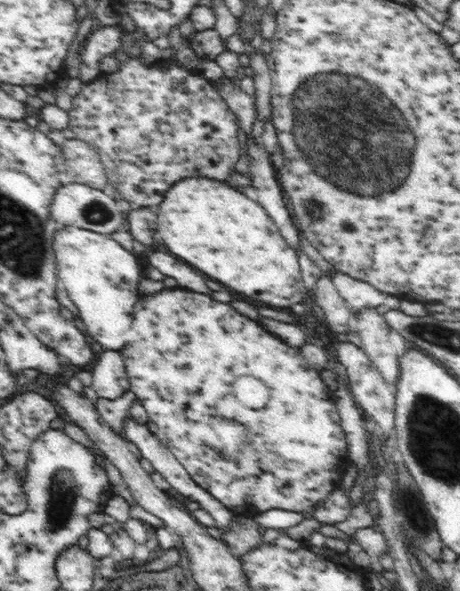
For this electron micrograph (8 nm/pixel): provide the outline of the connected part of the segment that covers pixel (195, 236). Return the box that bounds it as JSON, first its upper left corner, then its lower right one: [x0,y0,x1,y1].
[157,177,304,308]

